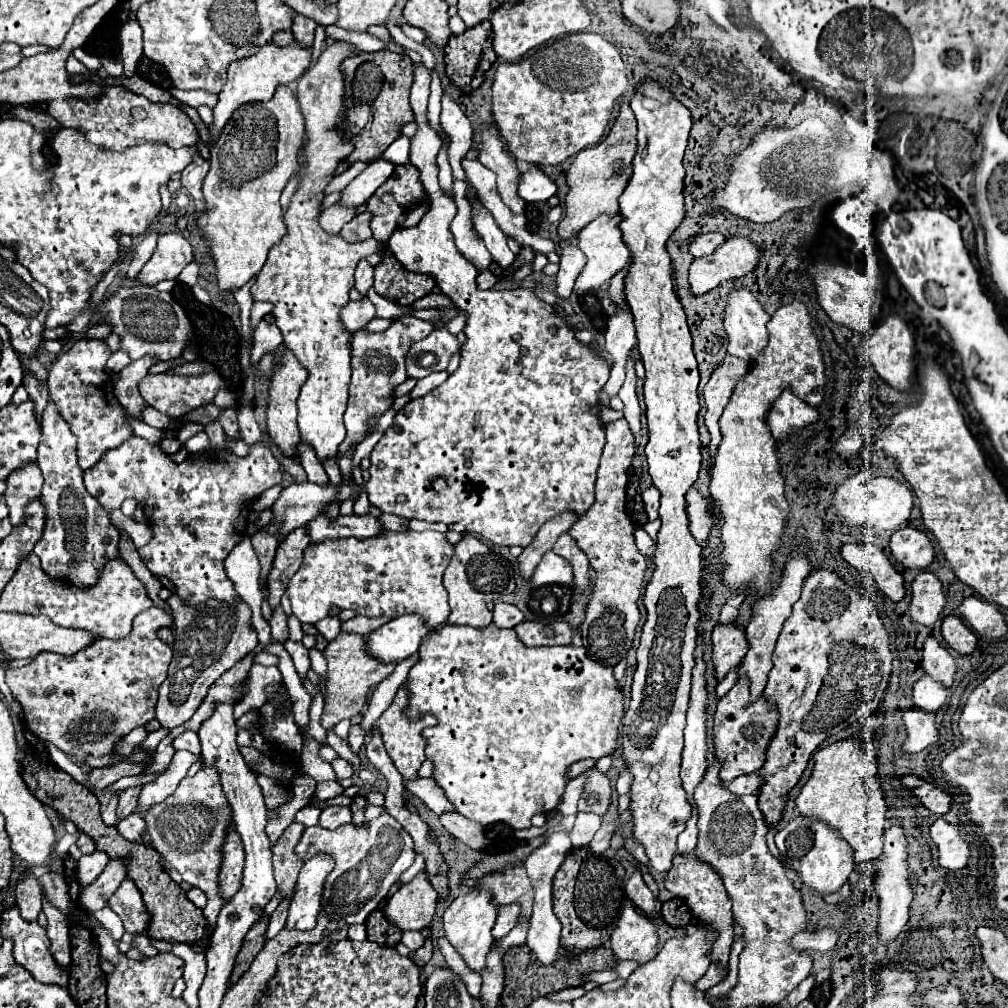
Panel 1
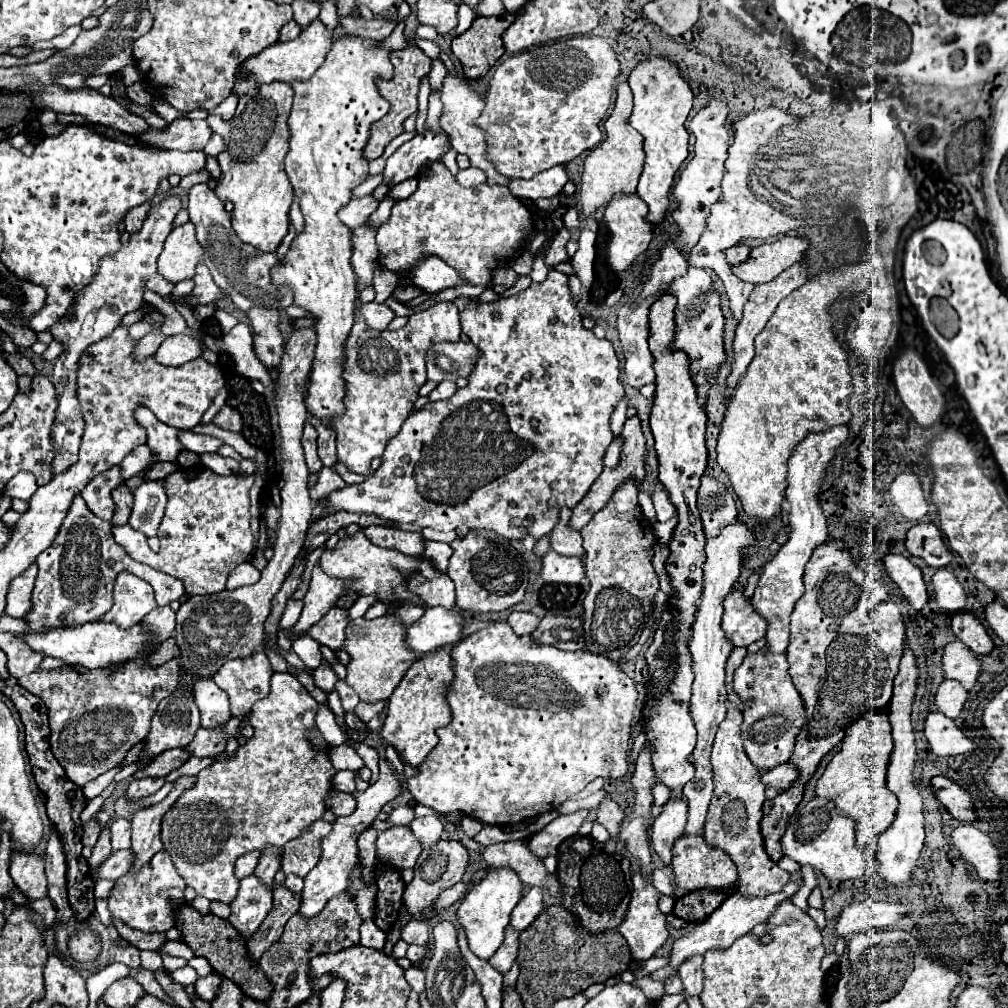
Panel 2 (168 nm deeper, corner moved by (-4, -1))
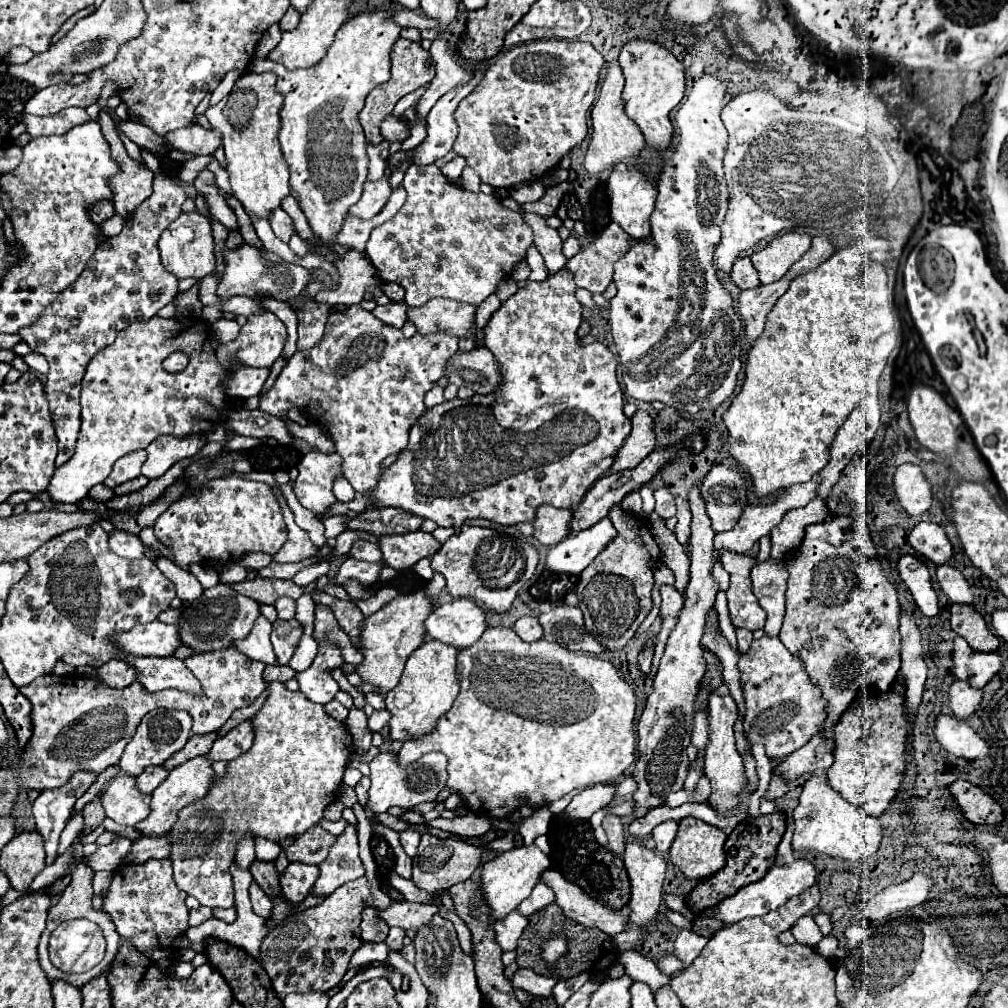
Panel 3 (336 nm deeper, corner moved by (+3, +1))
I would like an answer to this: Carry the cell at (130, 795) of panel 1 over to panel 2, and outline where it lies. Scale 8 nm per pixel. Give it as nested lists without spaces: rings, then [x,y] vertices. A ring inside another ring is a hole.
[[[138,778],[132,780],[128,786],[128,796],[132,796],[132,800],[138,800],[140,796],[150,796],[154,792],[158,792],[164,786],[166,778]]]

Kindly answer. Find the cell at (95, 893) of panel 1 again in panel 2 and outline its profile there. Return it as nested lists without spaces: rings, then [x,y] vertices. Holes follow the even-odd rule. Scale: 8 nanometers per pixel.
[[[180,776],[178,780],[174,780],[172,792],[160,804],[136,812],[136,816],[132,818],[132,850],[136,854],[136,866],[132,866],[132,872],[138,872],[142,864],[148,864],[148,860],[162,850],[162,840],[160,840],[162,816],[194,784],[196,776]]]

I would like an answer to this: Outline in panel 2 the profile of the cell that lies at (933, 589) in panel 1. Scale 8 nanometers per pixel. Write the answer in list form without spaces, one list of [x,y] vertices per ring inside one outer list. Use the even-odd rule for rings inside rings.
[[[940,568],[932,576],[932,588],[940,608],[950,612],[962,612],[966,608],[966,592],[950,570]]]

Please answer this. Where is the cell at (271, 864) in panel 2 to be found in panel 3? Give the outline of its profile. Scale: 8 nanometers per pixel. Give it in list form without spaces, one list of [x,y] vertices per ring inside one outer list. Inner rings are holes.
[[[253,882],[251,888],[249,888],[249,894],[251,894],[251,904],[253,904],[255,914],[259,914],[261,918],[269,918],[269,916],[271,916],[273,902],[271,902],[269,896],[261,890],[261,886],[257,886],[257,884]]]

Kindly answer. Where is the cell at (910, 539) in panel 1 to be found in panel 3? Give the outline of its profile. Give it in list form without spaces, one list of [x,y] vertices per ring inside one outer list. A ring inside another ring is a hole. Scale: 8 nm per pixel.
[[[919,522],[909,534],[909,544],[917,554],[935,566],[945,564],[953,556],[953,548],[945,536],[945,530],[935,522]]]

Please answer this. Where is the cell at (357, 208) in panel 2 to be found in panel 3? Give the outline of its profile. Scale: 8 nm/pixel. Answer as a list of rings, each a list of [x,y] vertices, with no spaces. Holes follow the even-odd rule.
[[[385,176],[381,180],[377,180],[377,182],[365,182],[363,196],[355,206],[349,208],[349,216],[373,218],[375,214],[381,212],[381,208],[389,200],[389,196],[391,196],[391,186],[389,186]]]

